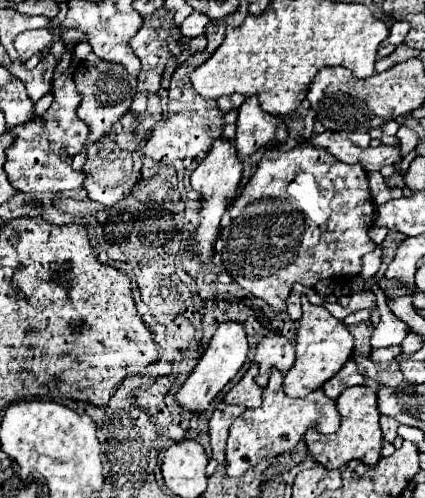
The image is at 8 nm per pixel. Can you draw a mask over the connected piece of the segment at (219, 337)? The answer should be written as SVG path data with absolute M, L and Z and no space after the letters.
M228 321L228 323L222 323L218 327L218 331L214 333L208 349L202 353L198 365L194 367L194 371L188 375L188 379L184 381L184 385L178 389L178 393L174 395L176 403L186 409L186 411L192 411L192 413L204 413L208 409L208 405L216 399L216 395L226 387L228 381L232 381L236 377L236 373L240 371L240 367L244 365L246 361L246 355L248 355L248 339L246 339L246 333L244 333L244 327L242 323L236 323L236 321Z

